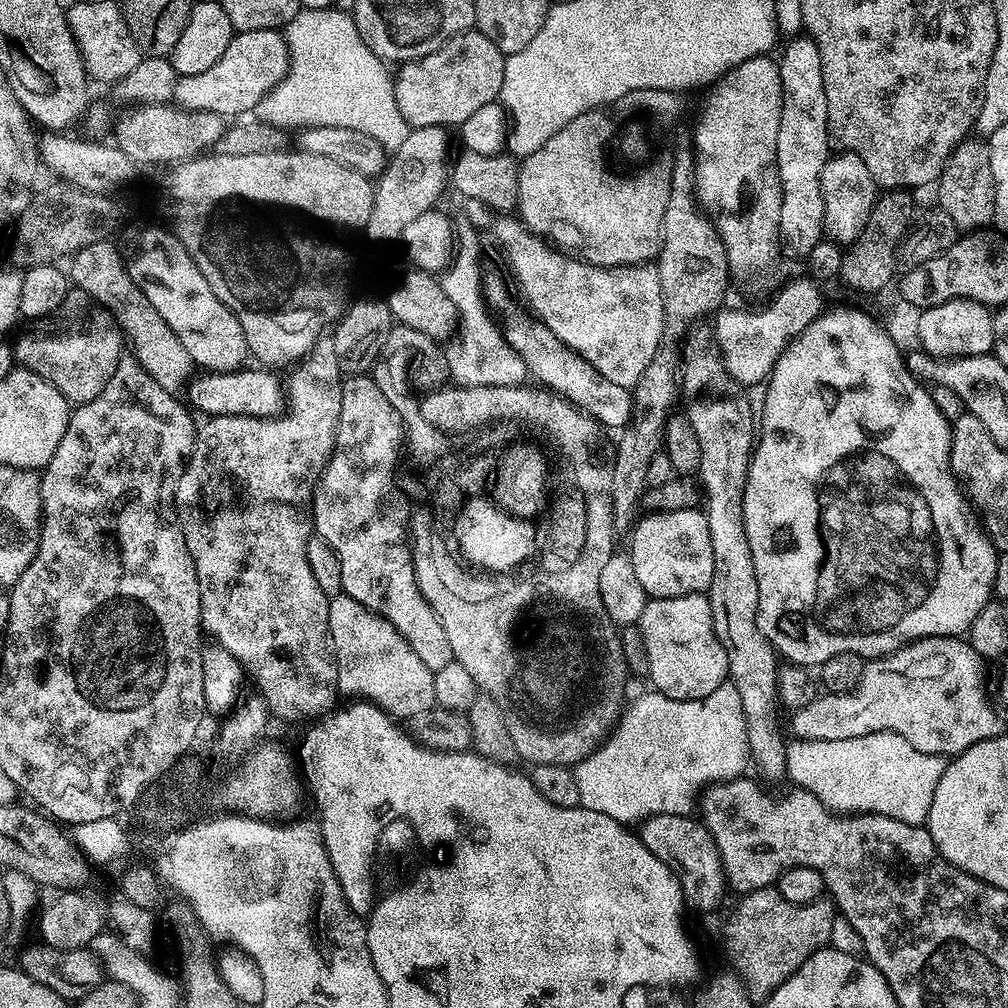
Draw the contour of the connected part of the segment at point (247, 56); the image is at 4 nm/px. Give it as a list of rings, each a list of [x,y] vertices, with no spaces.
[[[277,29],[236,32],[230,46],[226,46],[226,54],[210,70],[177,79],[172,100],[188,112],[216,112],[225,118],[240,118],[255,109],[287,70],[288,47]]]

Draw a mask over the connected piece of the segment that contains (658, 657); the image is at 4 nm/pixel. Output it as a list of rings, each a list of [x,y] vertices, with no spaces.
[[[707,595],[649,599],[638,627],[646,642],[647,679],[652,679],[651,687],[666,698],[701,700],[728,679],[726,650],[718,642]]]

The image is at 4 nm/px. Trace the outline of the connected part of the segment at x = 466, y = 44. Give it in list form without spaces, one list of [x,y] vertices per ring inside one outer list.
[[[478,30],[459,32],[450,37],[444,45],[430,54],[426,54],[417,60],[410,60],[399,65],[400,73],[394,76],[394,94],[398,102],[398,110],[402,110],[402,118],[412,128],[422,126],[461,126],[470,118],[470,114],[476,113],[487,103],[498,100],[502,90],[502,78],[504,77],[503,52],[490,42]]]

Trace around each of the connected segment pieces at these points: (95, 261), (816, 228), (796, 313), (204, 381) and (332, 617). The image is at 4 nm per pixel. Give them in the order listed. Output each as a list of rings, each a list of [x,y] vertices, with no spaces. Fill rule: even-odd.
[[[112,240],[94,242],[94,246],[86,246],[71,257],[71,283],[79,291],[87,292],[97,304],[107,308],[119,324],[121,333],[127,339],[128,336],[132,339],[136,350],[135,359],[139,360],[142,367],[156,379],[158,386],[162,386],[162,390],[167,392],[180,394],[184,383],[186,388],[193,379],[194,365],[190,354],[186,352],[186,346],[178,342],[178,334],[174,334],[174,330],[166,326],[166,318],[162,318],[162,314],[158,314],[158,310],[150,306],[146,294],[130,278],[125,257],[120,257],[120,252],[114,245]]]
[[[792,38],[785,44],[788,45],[784,48],[784,57],[779,57],[778,60],[784,87],[776,151],[782,186],[780,238],[787,255],[789,252],[792,256],[806,258],[825,235],[820,179],[830,155],[826,90],[822,86],[822,62],[814,41]]]
[[[811,278],[803,279],[797,284],[785,283],[775,293],[776,301],[765,312],[747,312],[744,308],[724,306],[715,313],[714,335],[716,345],[720,347],[720,356],[724,359],[728,373],[742,386],[763,385],[788,341],[806,330],[806,326],[810,326],[810,322],[814,322],[820,315],[822,305],[820,292],[816,289],[819,288],[817,281]]]
[[[263,366],[241,367],[234,372],[214,372],[204,374],[200,381],[197,379],[191,385],[191,407],[197,413],[208,412],[209,417],[214,416],[253,416],[263,420],[279,417],[285,411],[284,392],[280,389],[280,380],[275,371]],[[196,408],[197,409],[196,409]],[[284,408],[284,409],[283,409]]]
[[[344,593],[329,599],[328,634],[336,661],[337,691],[358,696],[395,719],[411,720],[435,707],[435,673],[423,665],[397,628]]]

